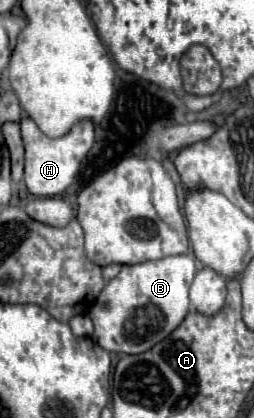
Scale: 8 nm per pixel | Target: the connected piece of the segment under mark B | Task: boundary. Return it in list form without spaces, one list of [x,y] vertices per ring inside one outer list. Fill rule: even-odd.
[[[190,254],[166,256],[162,260],[122,266],[120,274],[98,294],[90,318],[94,322],[94,342],[116,354],[142,354],[162,342],[184,320],[190,300],[188,288],[196,274]]]

